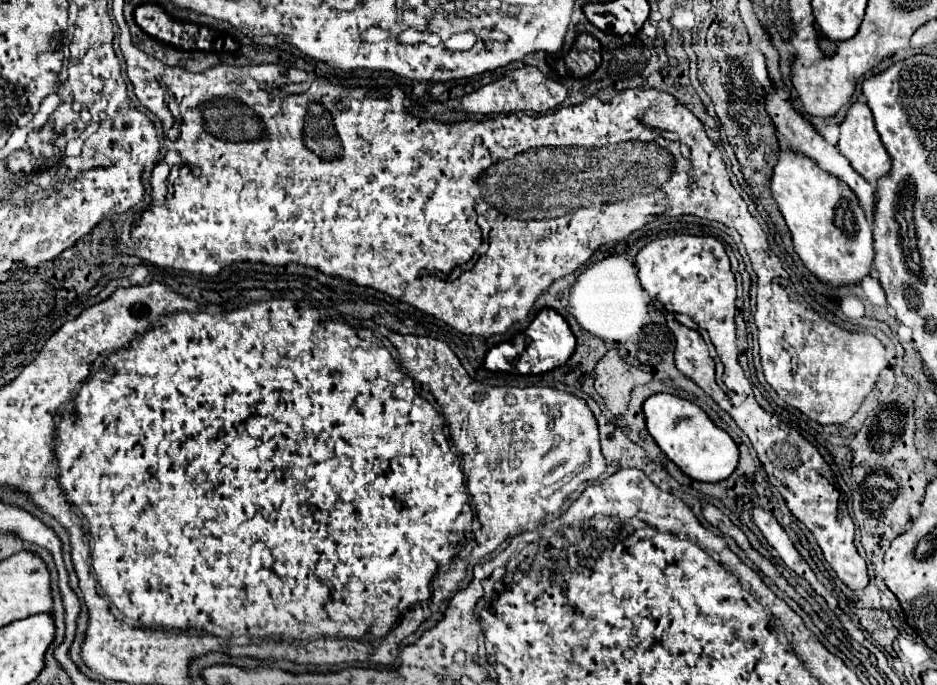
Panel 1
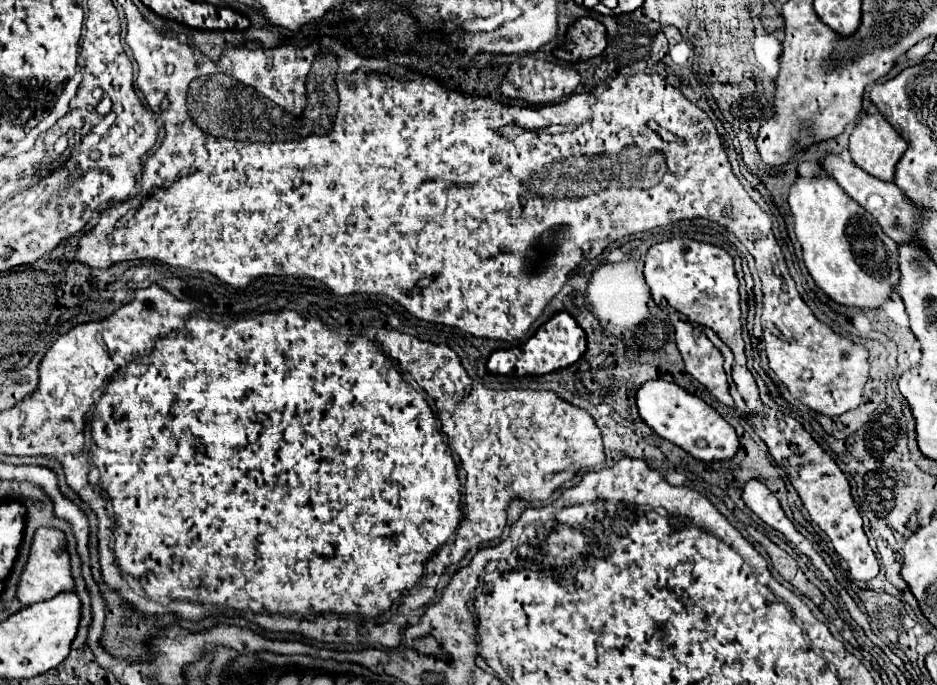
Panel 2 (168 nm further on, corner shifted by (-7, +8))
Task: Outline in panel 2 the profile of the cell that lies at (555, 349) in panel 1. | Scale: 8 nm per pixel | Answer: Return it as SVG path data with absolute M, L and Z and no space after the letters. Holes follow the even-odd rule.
M559 312L547 324L543 324L525 344L493 352L487 362L487 370L491 374L503 374L503 376L543 376L575 364L585 354L585 348L587 342L581 326L573 320L573 316Z

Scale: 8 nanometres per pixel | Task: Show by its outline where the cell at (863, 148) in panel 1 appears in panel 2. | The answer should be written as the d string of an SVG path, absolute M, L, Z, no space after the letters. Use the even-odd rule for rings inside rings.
M877 112L877 114L865 114L859 124L855 126L853 134L849 136L849 154L851 160L865 170L867 174L885 180L885 182L893 182L895 176L895 164L899 162L899 158L903 156L903 152L907 150L907 142L897 134L895 128L891 128L891 124Z

